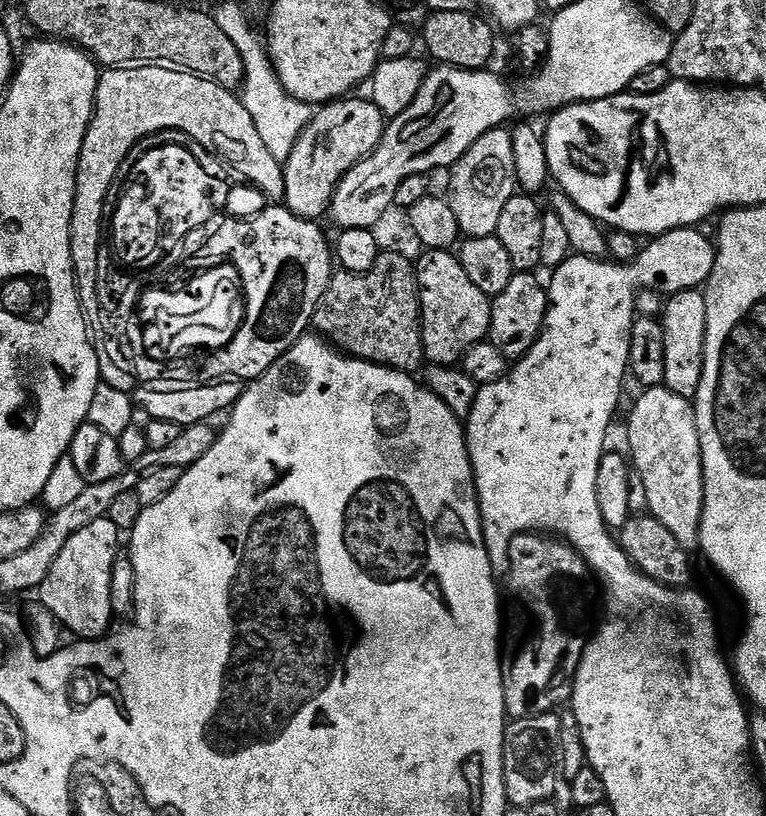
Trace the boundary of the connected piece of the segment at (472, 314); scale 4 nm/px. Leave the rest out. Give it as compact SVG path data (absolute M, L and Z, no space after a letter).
M428 250L421 260L415 261L416 281L420 287L420 329L424 339L424 358L428 364L456 366L463 361L466 350L486 339L492 313L492 300L462 270L462 262L455 251Z

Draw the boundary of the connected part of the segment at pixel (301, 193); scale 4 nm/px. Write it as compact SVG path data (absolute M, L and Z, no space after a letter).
M345 98L334 100L325 104L313 115L312 120L306 126L304 133L298 138L293 153L290 154L284 166L284 198L283 203L298 218L303 220L319 221L320 216L327 217L332 207L332 199L339 186L341 178L358 162L362 162L374 149L379 146L386 127L386 117L373 104L371 99L352 100L356 98Z

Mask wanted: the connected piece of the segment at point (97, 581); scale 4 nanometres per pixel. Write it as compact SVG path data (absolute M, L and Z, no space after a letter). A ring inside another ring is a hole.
M108 517L90 522L83 530L71 536L58 556L46 581L40 585L38 595L51 611L40 608L32 616L32 644L40 656L52 656L58 650L60 628L56 617L80 640L95 640L105 636L113 627L115 619L112 590L113 566L120 555L118 546L122 539L119 528ZM57 643L57 644L56 644ZM36 648L37 649L36 649Z

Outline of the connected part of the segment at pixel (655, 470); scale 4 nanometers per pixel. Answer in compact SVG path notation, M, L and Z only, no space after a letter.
M666 387L646 388L639 393L636 405L628 418L628 448L631 467L642 478L642 486L646 486L646 502L648 512L682 547L692 550L699 545L701 520L704 514L704 459L700 449L700 431L696 421L696 409L693 401L674 394Z

